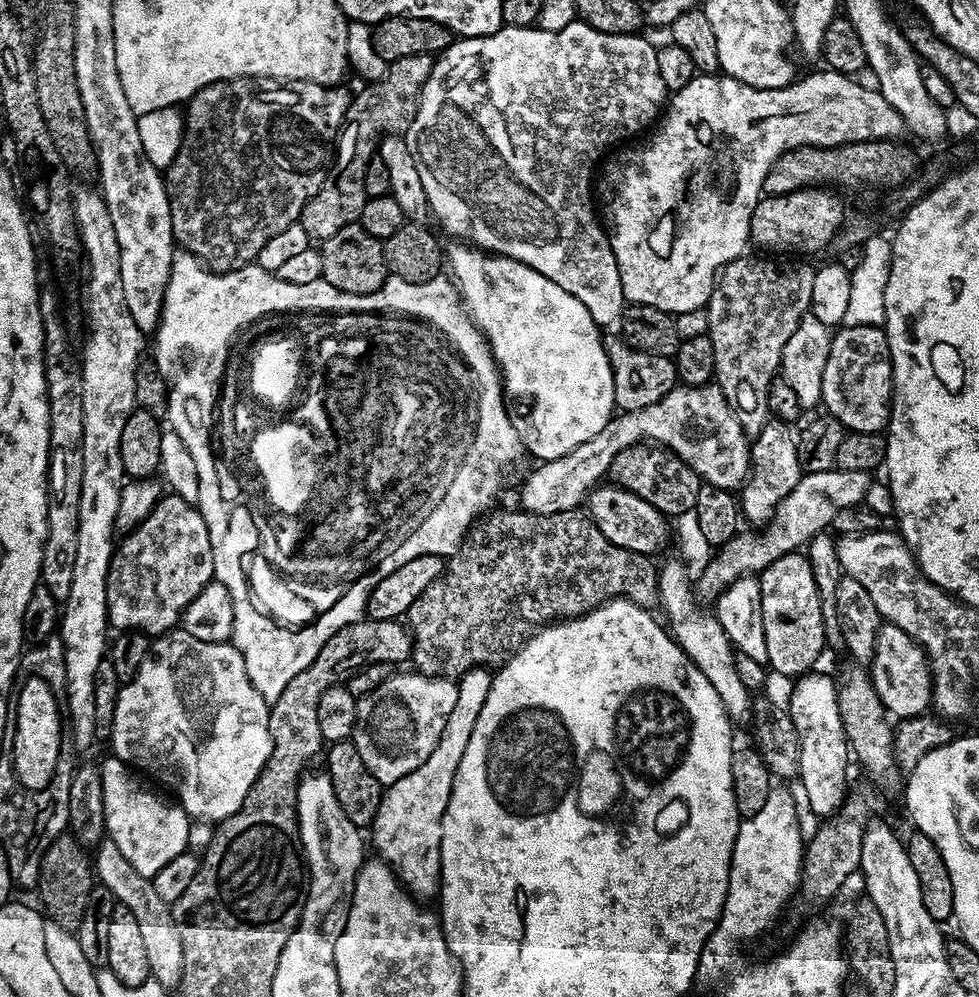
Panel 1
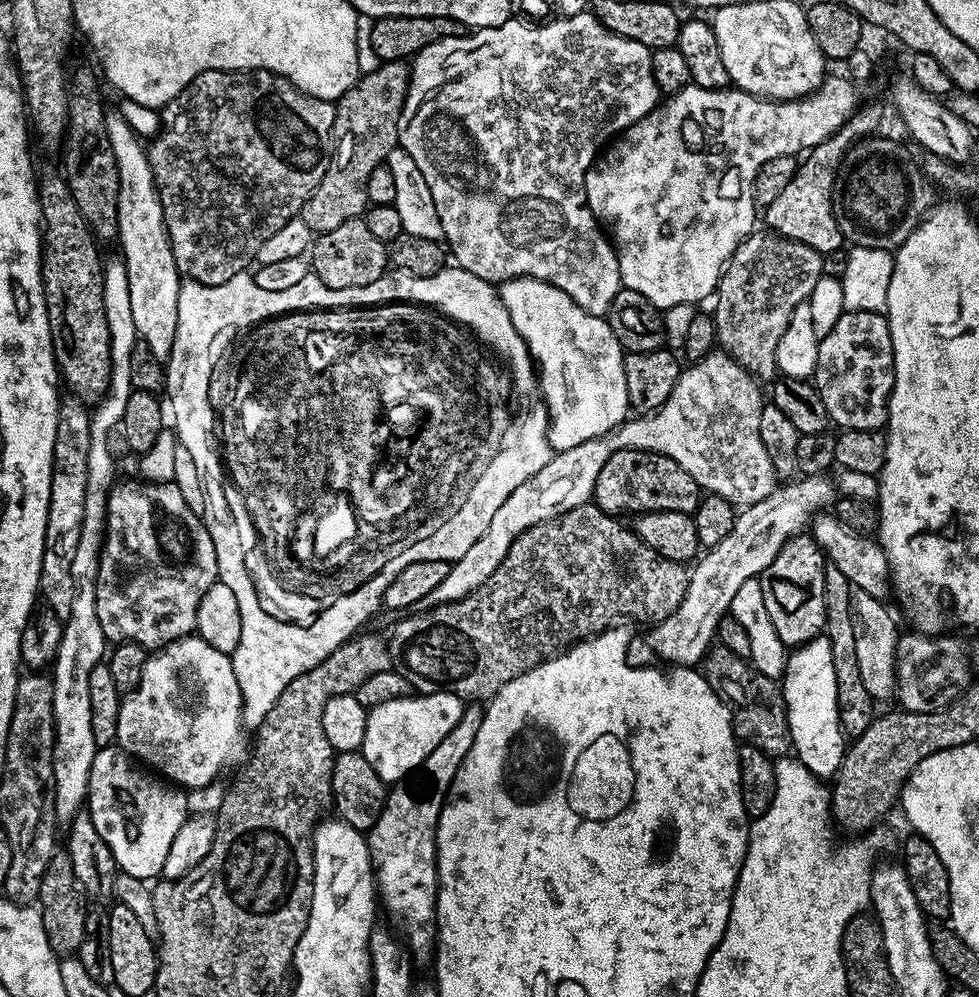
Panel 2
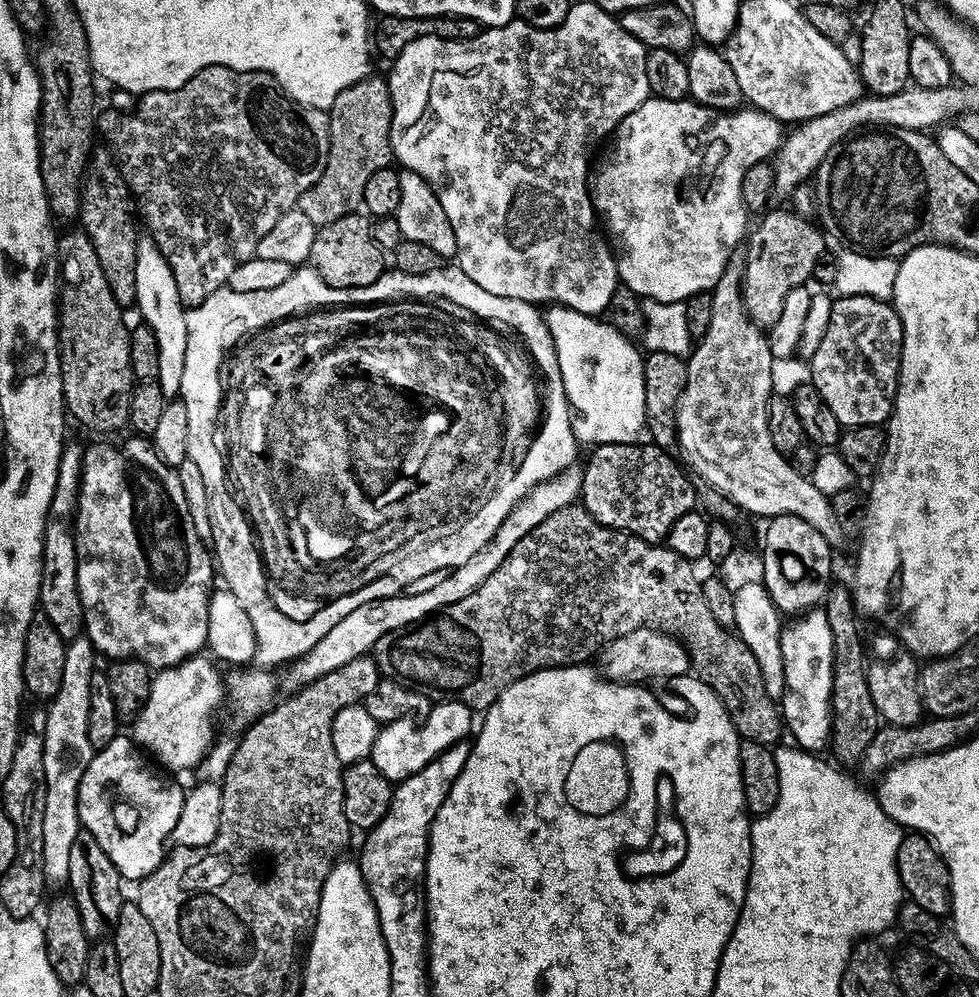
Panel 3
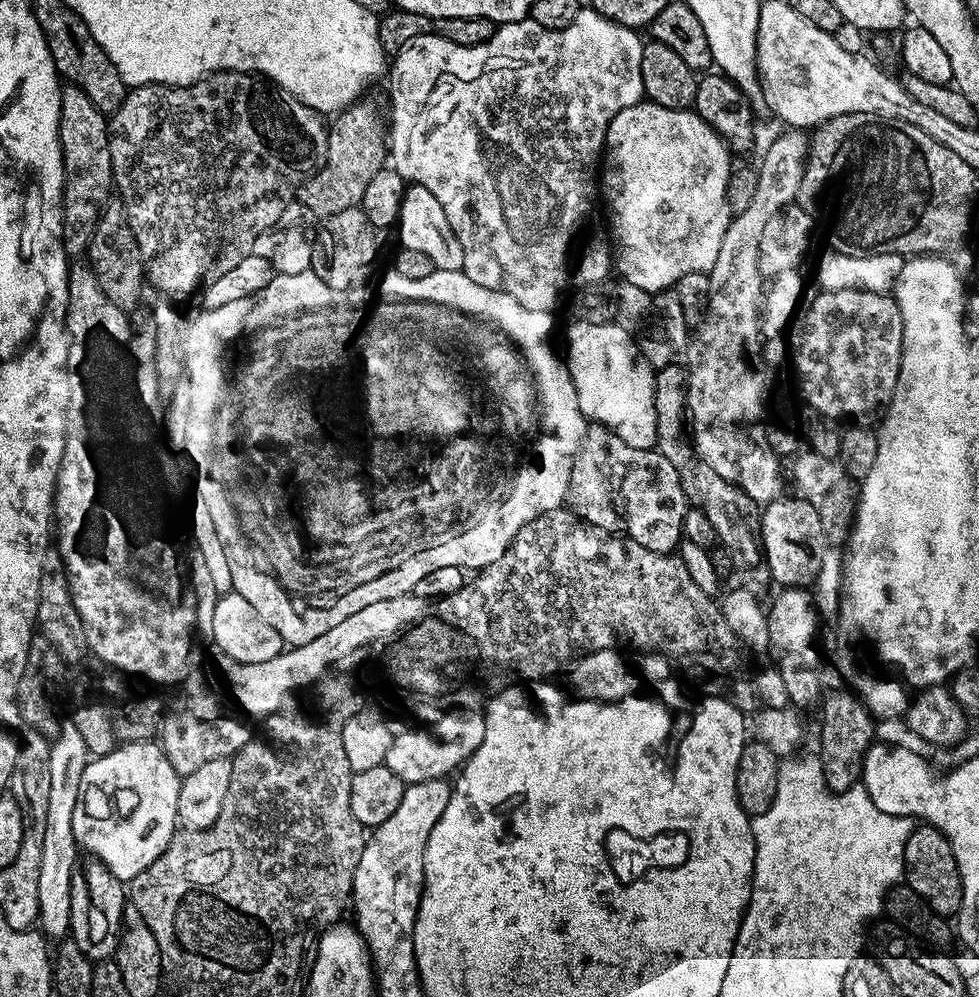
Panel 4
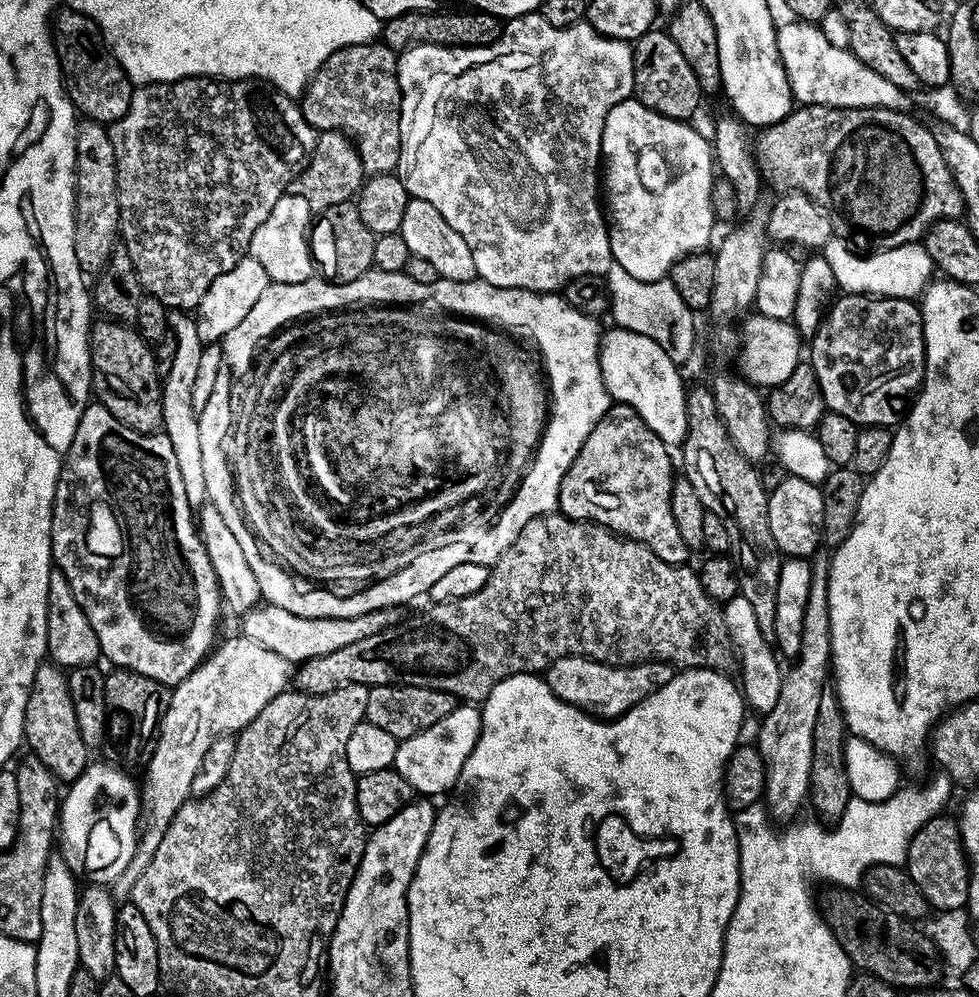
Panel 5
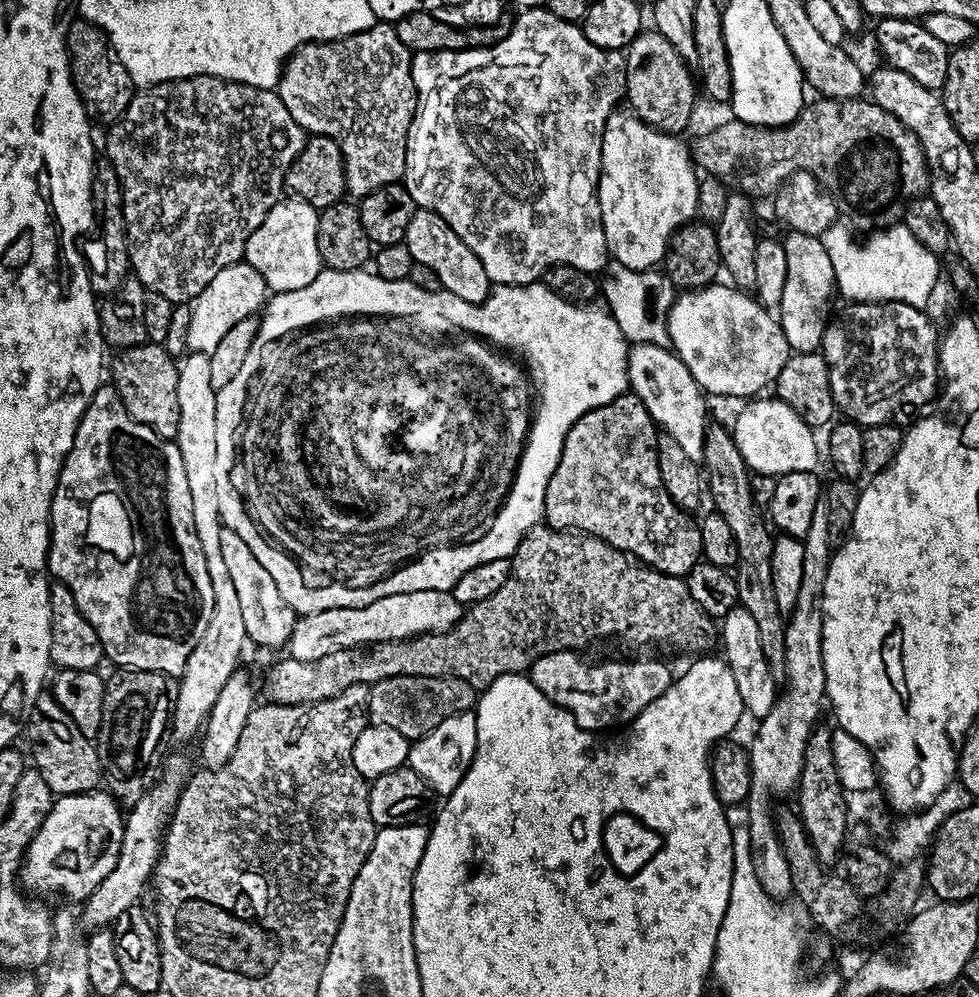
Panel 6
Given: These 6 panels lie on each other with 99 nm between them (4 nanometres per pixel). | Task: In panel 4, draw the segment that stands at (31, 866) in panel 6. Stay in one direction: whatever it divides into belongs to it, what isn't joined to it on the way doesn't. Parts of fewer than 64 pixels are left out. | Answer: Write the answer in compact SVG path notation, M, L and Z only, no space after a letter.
M155 739L124 742L110 754L89 759L82 782L78 782L78 802L74 806L74 838L77 845L85 853L99 858L114 878L131 882L143 868L150 866L150 862L164 853L178 831L176 811L181 779Z

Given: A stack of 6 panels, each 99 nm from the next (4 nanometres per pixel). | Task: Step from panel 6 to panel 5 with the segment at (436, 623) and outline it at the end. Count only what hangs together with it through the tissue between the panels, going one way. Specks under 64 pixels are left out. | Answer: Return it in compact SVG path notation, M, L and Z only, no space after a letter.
M265 603L263 606L249 608L243 613L243 635L249 636L258 646L266 646L266 650L274 650L282 659L289 662L303 662L330 654L334 650L342 650L342 646L350 646L350 642L358 642L362 638L370 638L370 634L378 634L383 628L393 627L397 623L397 609L380 608L377 612L367 612L354 618L342 618L331 620L330 618L318 618L307 620L301 616L290 614L290 610L282 610L278 606Z

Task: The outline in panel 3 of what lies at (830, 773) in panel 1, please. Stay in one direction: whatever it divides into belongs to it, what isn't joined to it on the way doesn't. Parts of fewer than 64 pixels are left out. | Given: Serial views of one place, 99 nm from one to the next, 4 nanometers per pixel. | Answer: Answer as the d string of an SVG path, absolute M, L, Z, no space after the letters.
M823 607L809 608L780 629L782 666L786 670L786 686L782 697L782 720L786 732L806 752L819 753L832 735L832 655L834 634L826 622Z

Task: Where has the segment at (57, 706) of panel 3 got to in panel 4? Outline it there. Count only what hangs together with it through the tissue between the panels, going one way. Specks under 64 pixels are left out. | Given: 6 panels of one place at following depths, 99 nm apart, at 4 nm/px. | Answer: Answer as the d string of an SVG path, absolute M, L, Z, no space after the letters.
M71 722L60 725L59 734L51 741L50 750L50 802L42 809L42 827L44 837L42 838L42 866L38 869L38 910L40 918L38 928L45 937L64 938L70 932L70 874L76 868L78 859L78 845L74 838L74 806L78 802L78 782L82 782L84 768L88 765L89 755L82 738L78 734L78 726Z

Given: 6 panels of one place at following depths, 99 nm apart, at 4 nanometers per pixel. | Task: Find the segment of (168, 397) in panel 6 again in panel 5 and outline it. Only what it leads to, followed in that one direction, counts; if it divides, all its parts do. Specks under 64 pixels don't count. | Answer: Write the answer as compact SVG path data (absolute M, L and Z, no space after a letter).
M100 318L88 335L92 355L92 392L95 399L118 422L139 432L159 433L164 426L162 414L162 379L155 372L155 354L149 341L143 340L135 327Z

